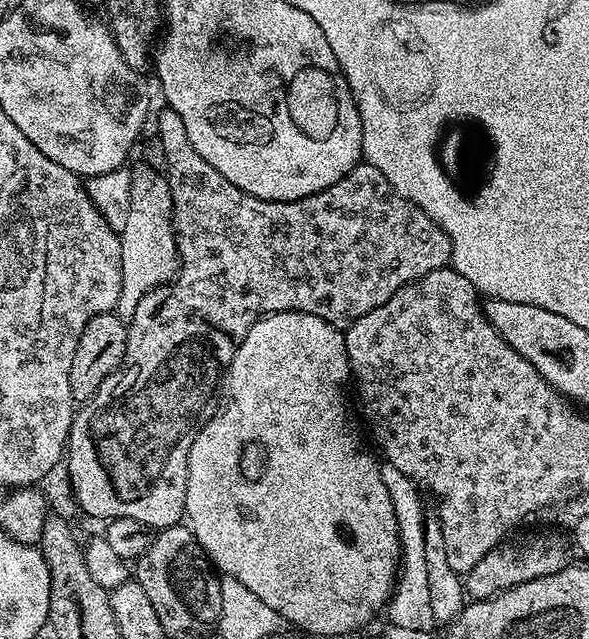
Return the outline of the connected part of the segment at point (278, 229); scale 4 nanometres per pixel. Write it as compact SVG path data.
M167 105L162 106L162 111L157 115L157 134L155 139L163 147L163 155L166 158L165 167L167 168L167 178L171 185L171 201L173 202L173 232L177 238L177 258L179 266L176 275L173 276L168 285L157 287L154 291L149 291L135 305L133 318L128 320L129 336L127 337L127 349L125 359L121 362L121 368L111 377L99 385L99 389L91 398L84 400L76 408L73 416L73 424L69 430L69 441L67 444L67 463L69 459L69 483L73 486L73 495L77 498L77 503L93 519L108 521L119 517L131 517L131 521L143 521L151 529L162 527L178 526L185 519L185 502L187 501L187 477L189 476L189 454L191 445L195 441L197 434L207 425L207 421L217 410L219 403L219 388L222 386L225 373L228 371L231 361L237 352L237 345L247 337L251 325L255 325L266 315L273 315L276 311L298 311L319 317L327 321L332 327L344 329L353 323L363 313L371 313L371 309L379 309L383 301L387 301L403 285L423 277L440 267L450 266L451 263L451 241L419 205L407 201L375 169L375 165L364 161L357 164L335 185L315 193L311 197L303 197L295 201L267 201L259 197L251 197L251 193L243 193L223 173L217 172L191 145L191 137L187 137L187 129L183 129L183 120L179 118L179 113L175 113Z

